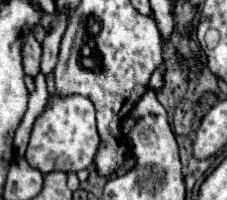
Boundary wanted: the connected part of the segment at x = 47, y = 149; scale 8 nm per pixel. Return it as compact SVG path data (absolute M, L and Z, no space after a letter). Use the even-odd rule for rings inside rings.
M49 96L43 114L35 120L31 130L31 140L25 152L25 160L43 174L61 170L61 172L79 172L89 168L95 152L99 148L99 134L95 126L95 108L91 100L83 96Z

